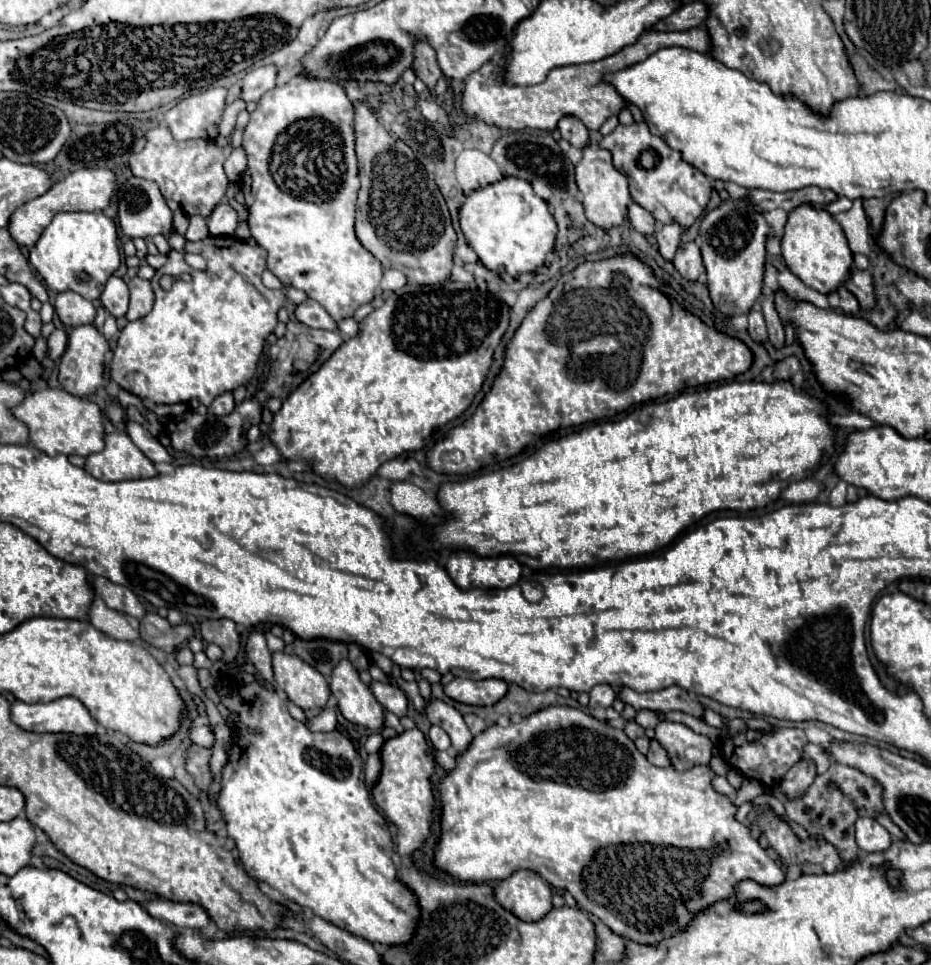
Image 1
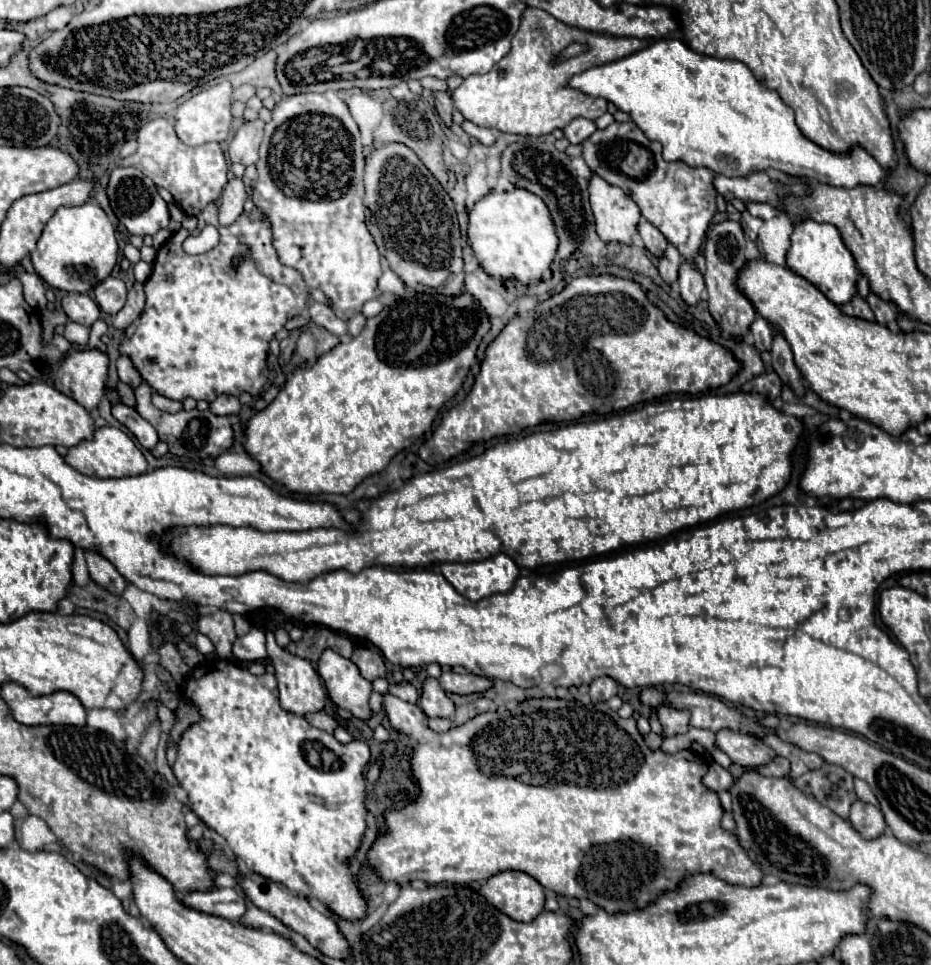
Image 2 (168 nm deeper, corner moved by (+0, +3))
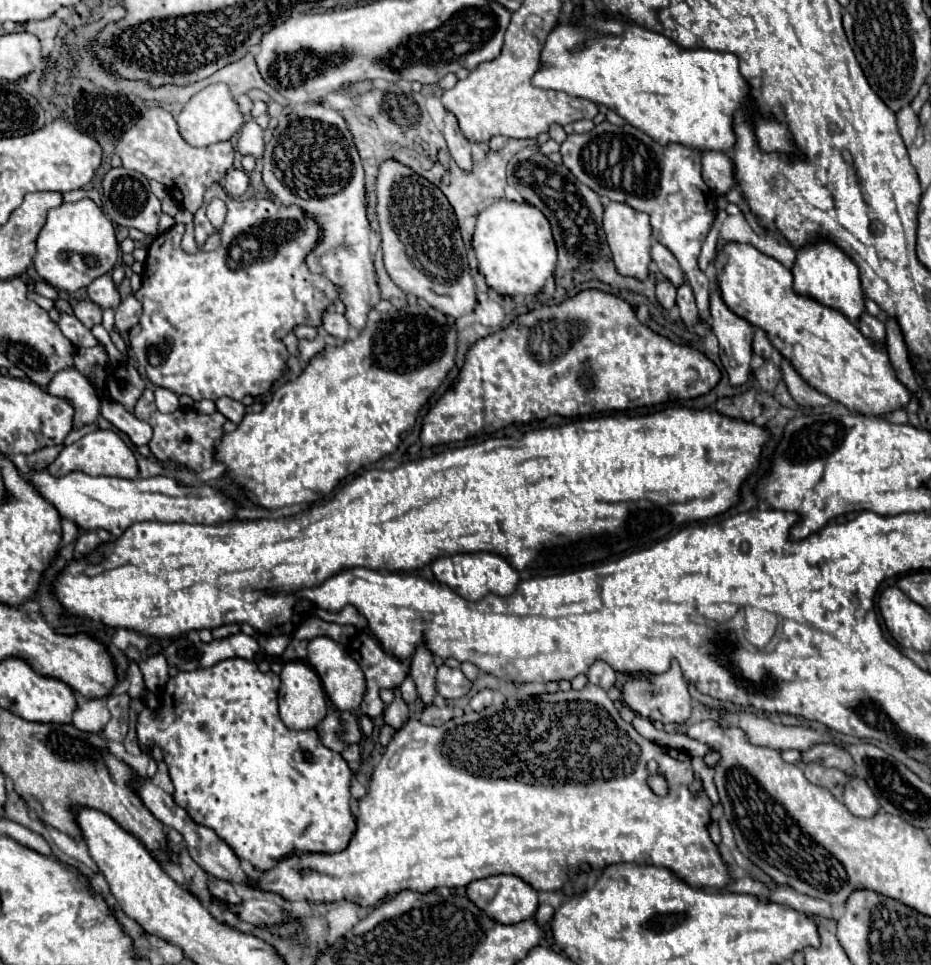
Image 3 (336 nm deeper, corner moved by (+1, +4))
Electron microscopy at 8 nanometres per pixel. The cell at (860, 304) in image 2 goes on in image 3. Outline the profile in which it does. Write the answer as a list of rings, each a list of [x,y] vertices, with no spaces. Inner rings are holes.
[[[862,313],[860,319],[856,321],[856,327],[858,327],[868,339],[884,343],[886,331],[884,331],[884,323],[882,323],[878,317],[872,317],[870,313]]]

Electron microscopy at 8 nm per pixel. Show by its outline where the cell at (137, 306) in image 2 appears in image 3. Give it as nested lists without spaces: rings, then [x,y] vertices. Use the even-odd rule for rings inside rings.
[[[128,295],[116,309],[116,329],[120,333],[130,331],[140,321],[140,315],[142,315],[142,303],[134,295]]]

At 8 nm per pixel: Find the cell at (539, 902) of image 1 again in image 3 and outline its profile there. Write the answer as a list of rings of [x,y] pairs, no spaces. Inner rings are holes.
[[[492,875],[472,881],[468,897],[498,923],[520,923],[534,917],[538,891],[516,875]]]

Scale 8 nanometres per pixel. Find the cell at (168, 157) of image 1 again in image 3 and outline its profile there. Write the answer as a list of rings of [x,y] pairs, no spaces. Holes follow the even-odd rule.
[[[162,107],[148,109],[140,121],[124,133],[122,141],[116,145],[116,153],[126,169],[134,169],[148,179],[156,179],[166,185],[170,197],[190,213],[200,209],[206,189],[218,183],[234,163],[234,149],[230,141],[208,147],[190,147],[178,133],[174,117]]]

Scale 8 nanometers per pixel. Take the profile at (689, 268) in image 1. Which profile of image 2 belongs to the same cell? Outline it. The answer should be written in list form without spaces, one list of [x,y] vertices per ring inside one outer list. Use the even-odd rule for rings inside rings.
[[[683,262],[679,268],[679,286],[681,286],[681,298],[685,300],[687,306],[697,306],[701,290],[705,288],[703,282],[703,274],[699,272],[699,268],[691,262]]]

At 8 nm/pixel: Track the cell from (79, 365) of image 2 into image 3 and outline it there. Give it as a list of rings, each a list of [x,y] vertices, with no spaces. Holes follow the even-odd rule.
[[[76,367],[58,371],[48,385],[48,393],[68,399],[68,403],[76,411],[74,427],[96,423],[100,413],[100,401],[96,389],[92,381],[86,375],[82,375]]]

